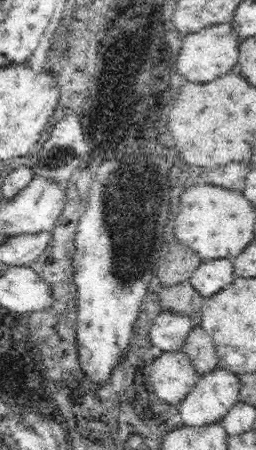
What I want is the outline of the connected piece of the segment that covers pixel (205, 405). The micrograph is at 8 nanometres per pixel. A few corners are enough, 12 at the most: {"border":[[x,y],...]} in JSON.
{"border":[[217,368],[179,404],[183,426],[219,423],[239,402],[238,376]]}

